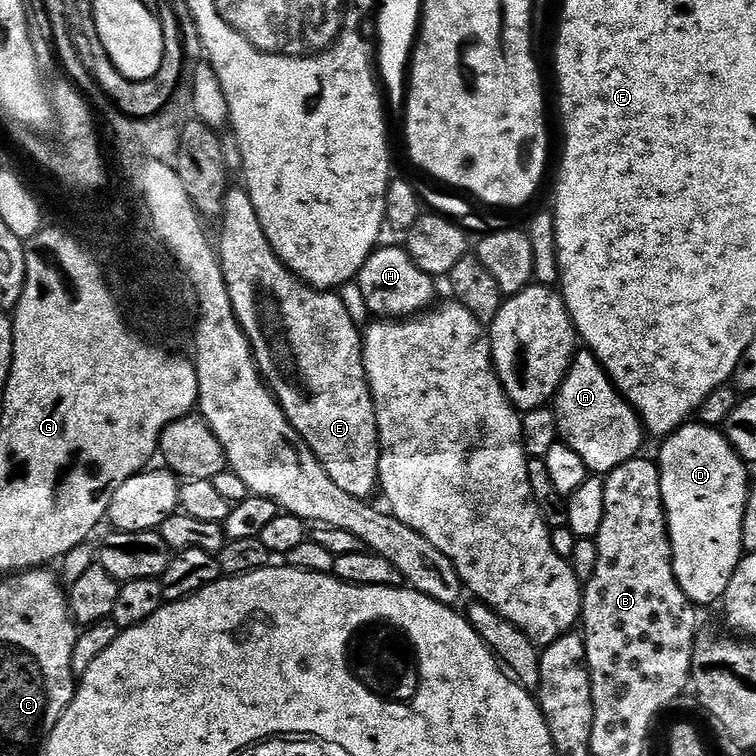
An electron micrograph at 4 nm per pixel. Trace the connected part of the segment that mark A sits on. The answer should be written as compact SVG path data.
M580 351L573 355L568 373L560 383L560 391L554 397L556 431L559 439L582 458L589 473L607 474L641 455L646 432L636 409L617 392L596 355Z

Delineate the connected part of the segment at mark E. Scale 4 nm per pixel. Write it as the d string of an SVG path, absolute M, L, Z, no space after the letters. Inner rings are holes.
M317 290L313 296L304 296L304 300L308 300L308 304L304 304L304 312L300 312L300 304L296 304L296 300L292 300L292 308L288 308L288 332L292 332L292 344L296 344L296 352L300 352L298 364L304 364L304 376L308 376L308 384L312 384L312 392L316 392L316 396L312 396L312 404L287 404L284 411L295 435L323 466L325 477L332 480L338 490L357 500L367 501L368 495L377 491L380 478L376 407L372 405L372 392L364 374L361 329L356 329L347 306L336 296L339 295L332 290Z

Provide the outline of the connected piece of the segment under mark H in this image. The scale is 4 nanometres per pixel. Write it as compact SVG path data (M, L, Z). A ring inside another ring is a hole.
M377 247L362 266L358 277L360 292L376 318L411 318L423 313L436 296L437 281L417 266L403 247Z

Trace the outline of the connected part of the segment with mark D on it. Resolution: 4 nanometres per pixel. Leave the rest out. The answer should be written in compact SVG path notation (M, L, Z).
M689 422L681 428L677 428L676 431L661 444L664 445L660 448L660 460L658 459L660 489L662 490L662 502L664 503L664 516L668 519L668 541L672 547L672 569L674 570L674 578L678 582L678 586L686 594L686 598L691 600L693 605L701 606L700 604L712 604L715 600L716 603L723 601L726 586L730 586L730 578L738 566L740 557L745 555L745 550L742 546L742 518L744 517L748 493L750 491L747 472L749 469L746 467L745 461L740 459L740 455L729 446L728 437L716 426L709 426L699 422Z

